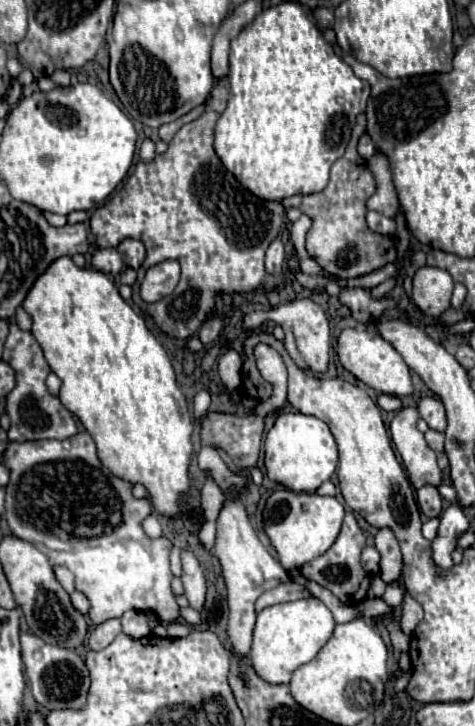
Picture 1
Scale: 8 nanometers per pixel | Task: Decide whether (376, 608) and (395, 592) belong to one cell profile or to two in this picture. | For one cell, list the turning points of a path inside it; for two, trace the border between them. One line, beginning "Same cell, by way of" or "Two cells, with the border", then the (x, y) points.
Two cells, with the border (380, 598), (383, 602), (386, 602), (386, 605), (390, 607), (390, 609), (393, 611), (393, 616)

